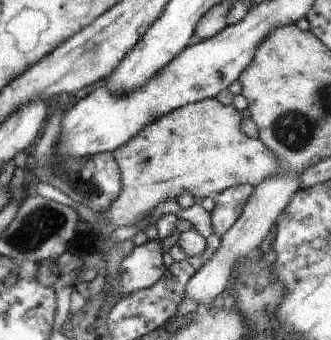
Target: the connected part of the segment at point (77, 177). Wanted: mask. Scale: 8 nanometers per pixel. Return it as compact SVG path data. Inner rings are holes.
M60 98L60 106L58 106L56 114L48 118L46 128L43 128L39 139L35 142L34 155L30 159L31 171L37 180L52 185L72 198L73 201L79 202L95 212L108 211L115 198L121 194L119 164L116 164L113 154L110 152L78 159L70 159L69 157L64 159L57 158L57 152L54 152L52 148L59 142L61 117L64 114L61 111L62 104L64 104L64 100Z

